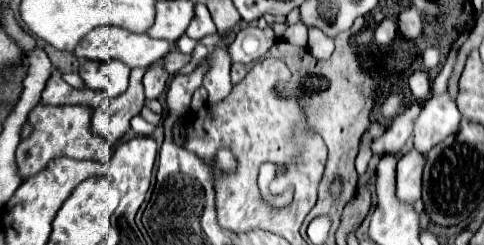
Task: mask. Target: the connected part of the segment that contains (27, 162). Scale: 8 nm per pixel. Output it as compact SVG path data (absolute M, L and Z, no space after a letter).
M36 104L28 114L28 124L32 124L32 136L22 138L16 148L16 166L22 178L34 176L40 172L52 158L66 156L74 160L96 160L108 164L113 150L102 138L90 134L90 120L93 110L84 105Z

